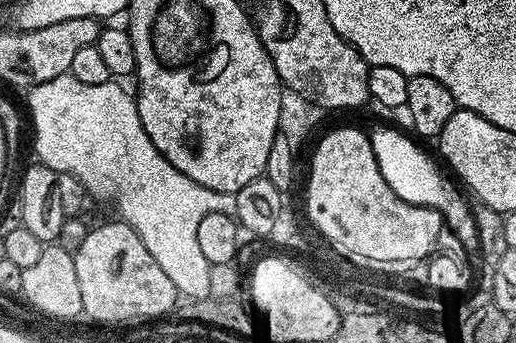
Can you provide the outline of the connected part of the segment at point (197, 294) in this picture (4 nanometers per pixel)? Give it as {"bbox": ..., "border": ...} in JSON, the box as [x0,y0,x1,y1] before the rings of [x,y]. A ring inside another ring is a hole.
{"bbox":[27,73,236,301],"border":[[[66,73],[31,87],[27,94],[34,124],[37,161],[57,174],[64,172],[78,178],[89,197],[114,202],[121,213],[121,219],[138,231],[147,251],[170,276],[177,291],[191,301],[209,298],[209,272],[212,265],[204,258],[198,244],[198,226],[206,214],[220,212],[235,215],[236,195],[207,189],[174,168],[174,164],[170,164],[170,160],[166,160],[166,156],[162,156],[162,152],[154,148],[150,136],[146,136],[146,128],[142,128],[142,120],[138,116],[135,97],[129,91],[127,94],[119,85],[123,86],[116,80],[106,84],[83,84],[82,81],[75,80],[72,74]]]}

